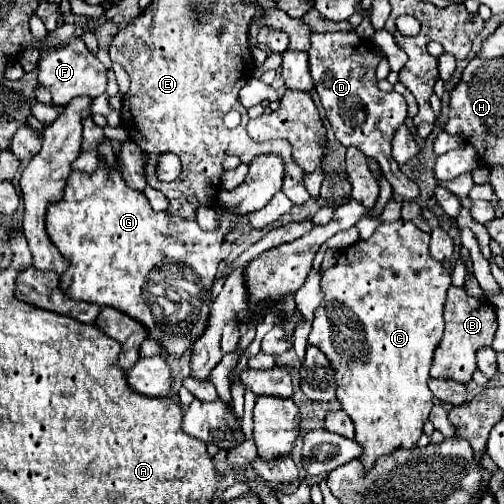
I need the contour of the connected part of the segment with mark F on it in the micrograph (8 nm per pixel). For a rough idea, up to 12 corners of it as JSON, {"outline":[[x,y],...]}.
{"outline":[[79,37],[39,61],[55,105],[106,92],[107,69]]}

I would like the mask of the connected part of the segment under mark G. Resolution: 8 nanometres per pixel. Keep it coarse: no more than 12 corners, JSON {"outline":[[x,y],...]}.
{"outline":[[257,155],[219,231],[151,209],[121,163],[71,171],[47,233],[71,299],[195,343],[219,247],[283,187]]}

